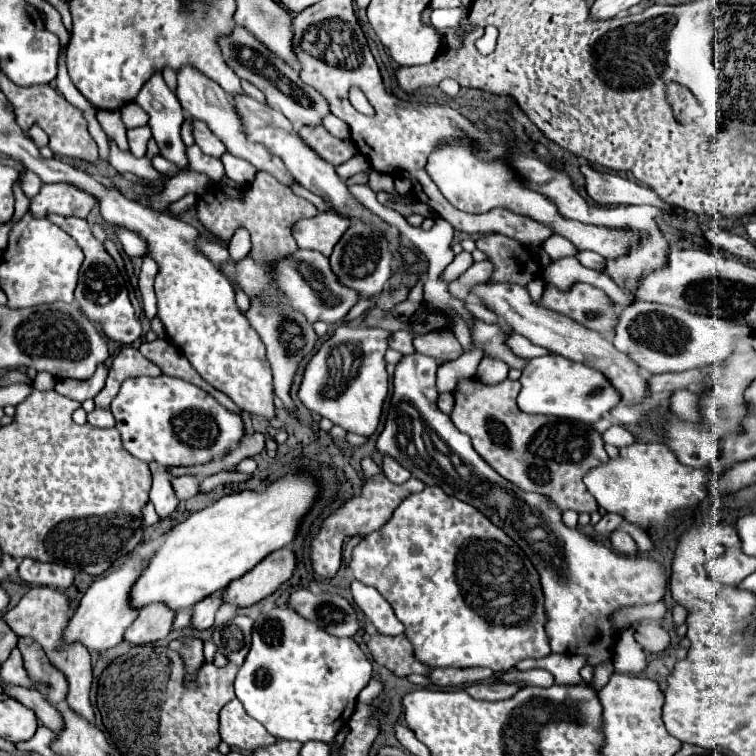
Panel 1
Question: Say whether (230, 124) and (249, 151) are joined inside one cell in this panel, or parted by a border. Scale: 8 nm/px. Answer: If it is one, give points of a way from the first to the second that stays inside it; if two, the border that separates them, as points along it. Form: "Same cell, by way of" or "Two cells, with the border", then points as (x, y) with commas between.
Same cell, by way of (235, 140)

